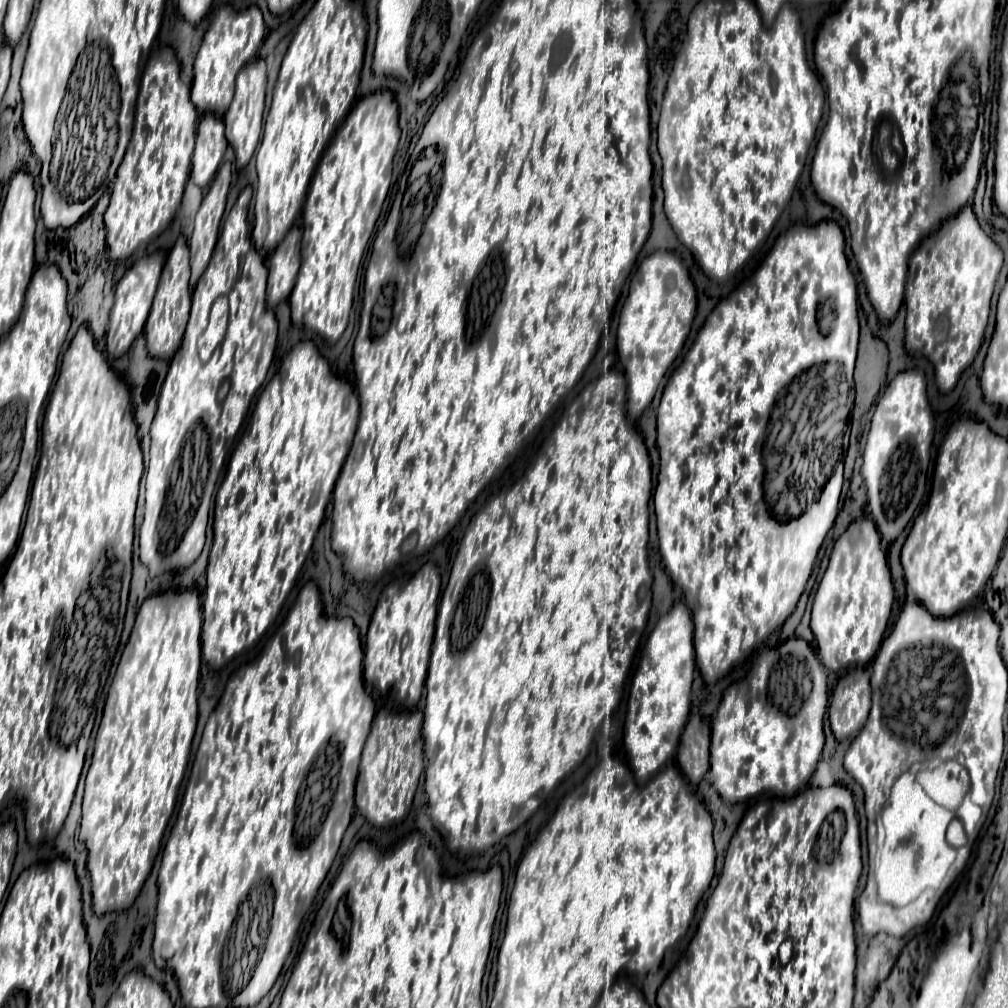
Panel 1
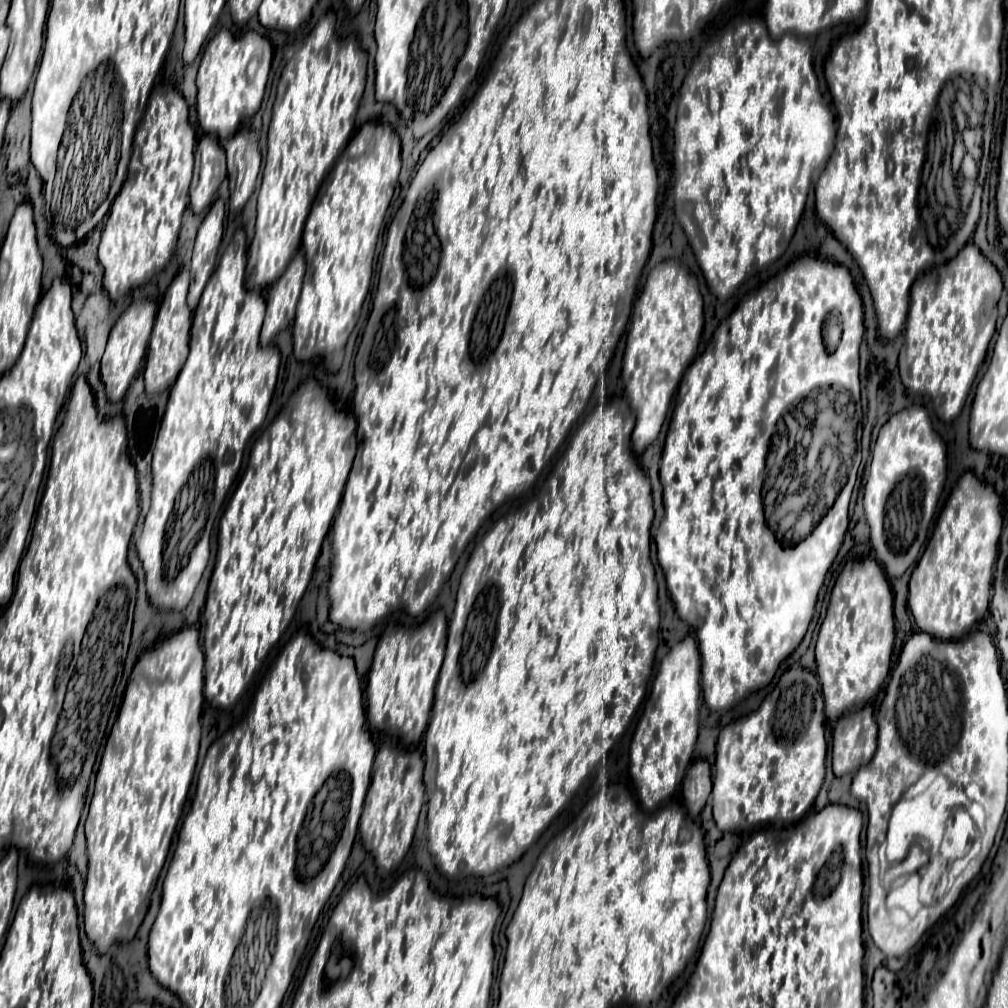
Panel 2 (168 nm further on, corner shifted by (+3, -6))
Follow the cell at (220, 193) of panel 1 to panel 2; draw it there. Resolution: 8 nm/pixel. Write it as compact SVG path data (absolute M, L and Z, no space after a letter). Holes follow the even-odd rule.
M216 198L198 228L198 236L196 236L196 244L194 244L192 268L190 268L192 284L190 284L190 294L188 294L190 310L196 308L200 294L202 294L208 278L214 272L222 232L224 232L224 200Z

